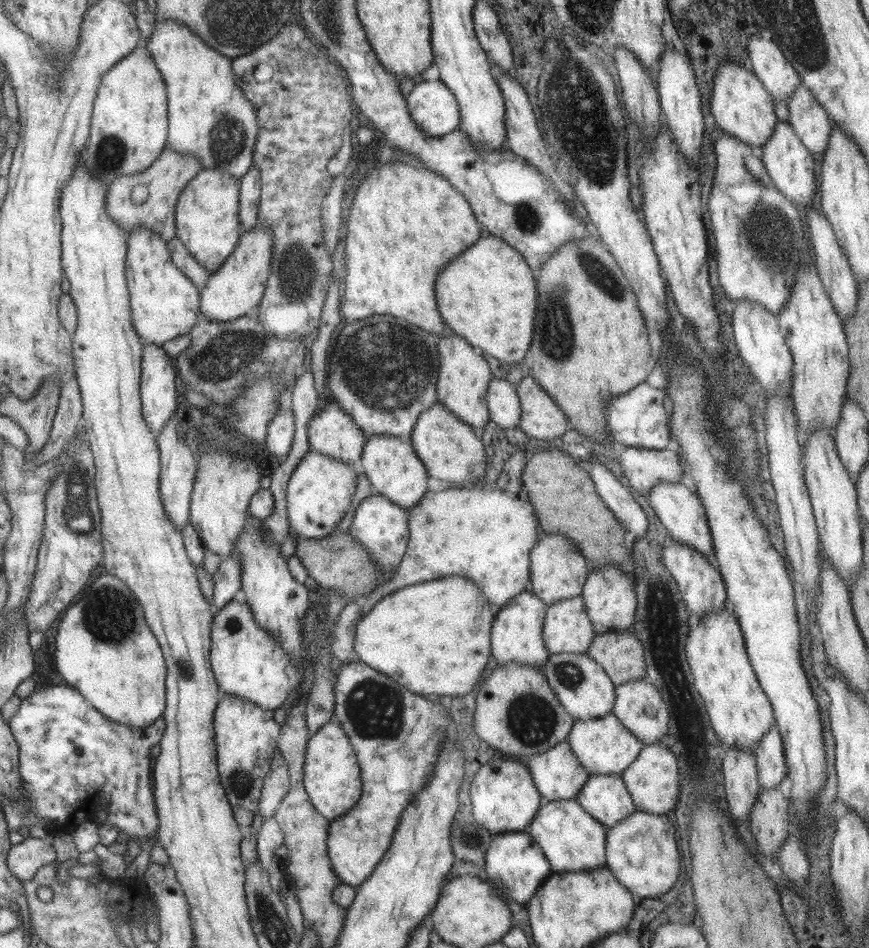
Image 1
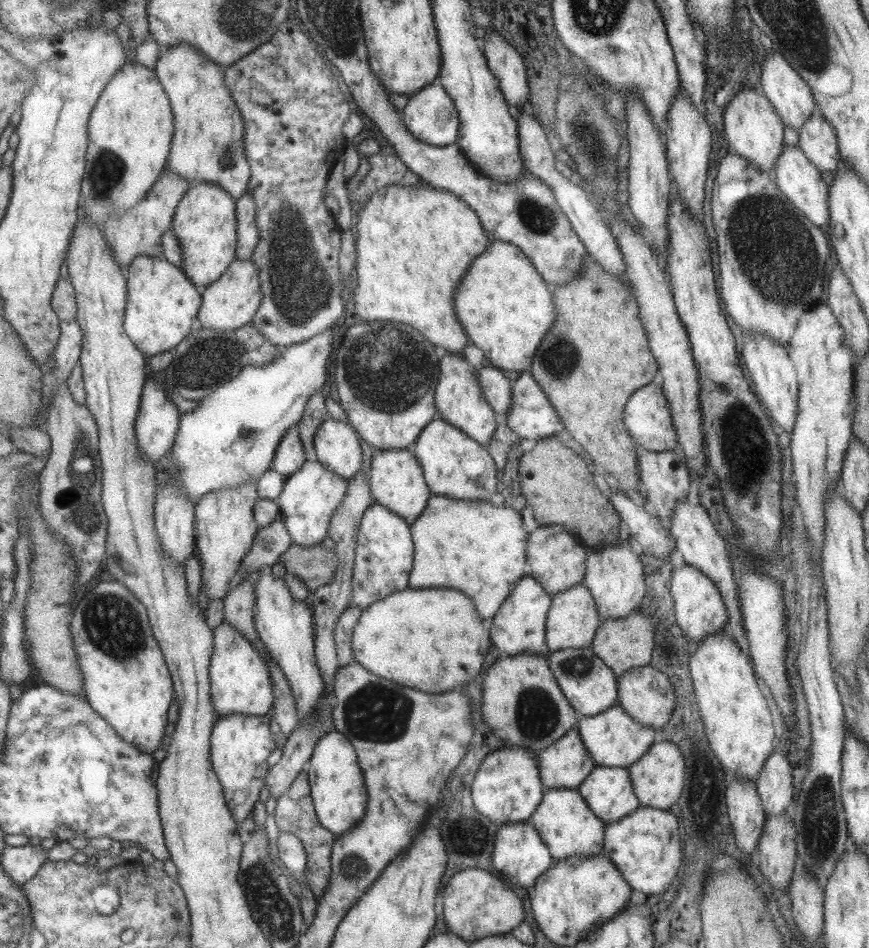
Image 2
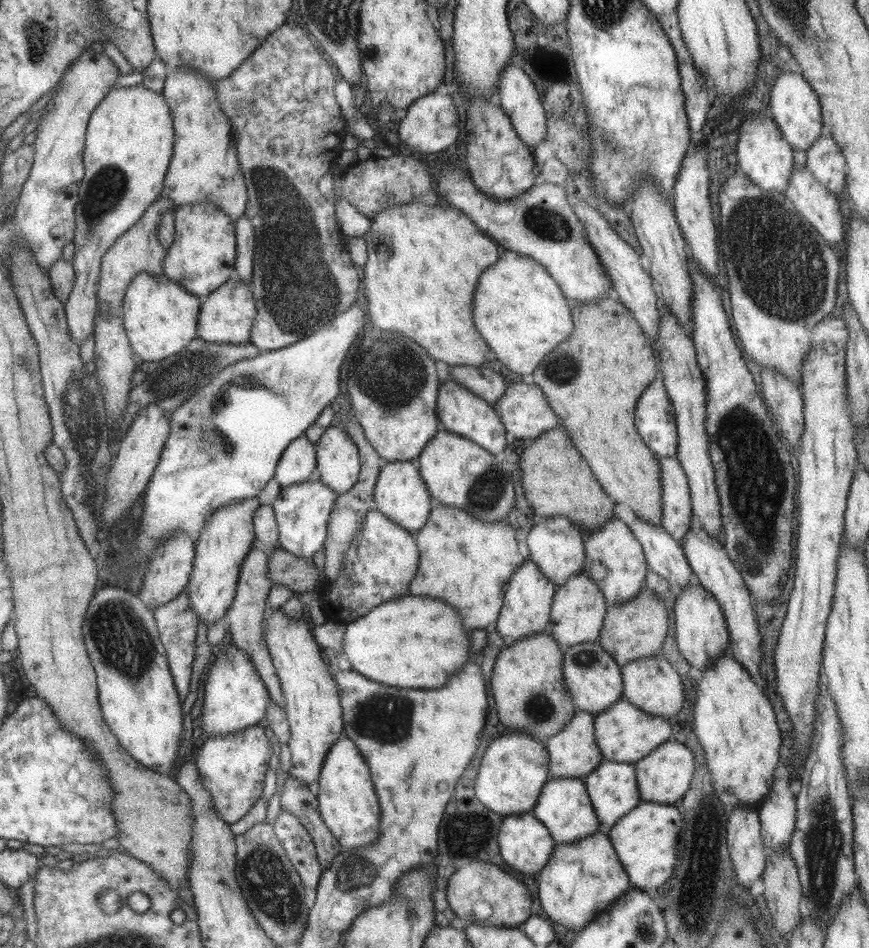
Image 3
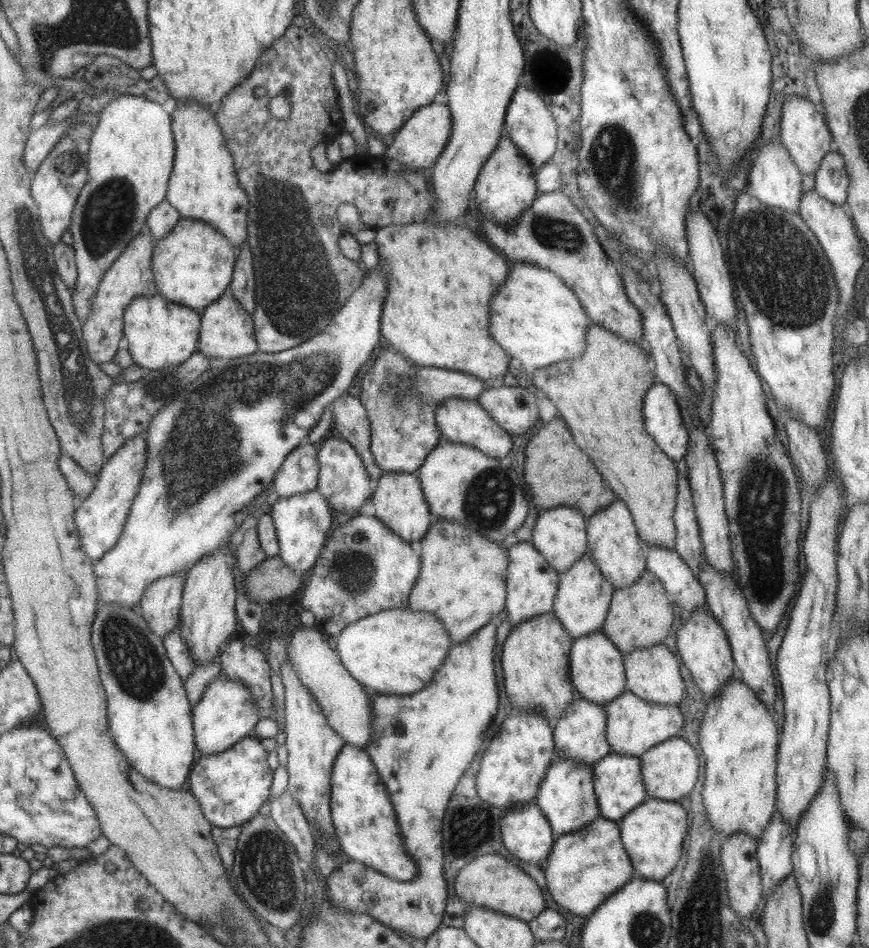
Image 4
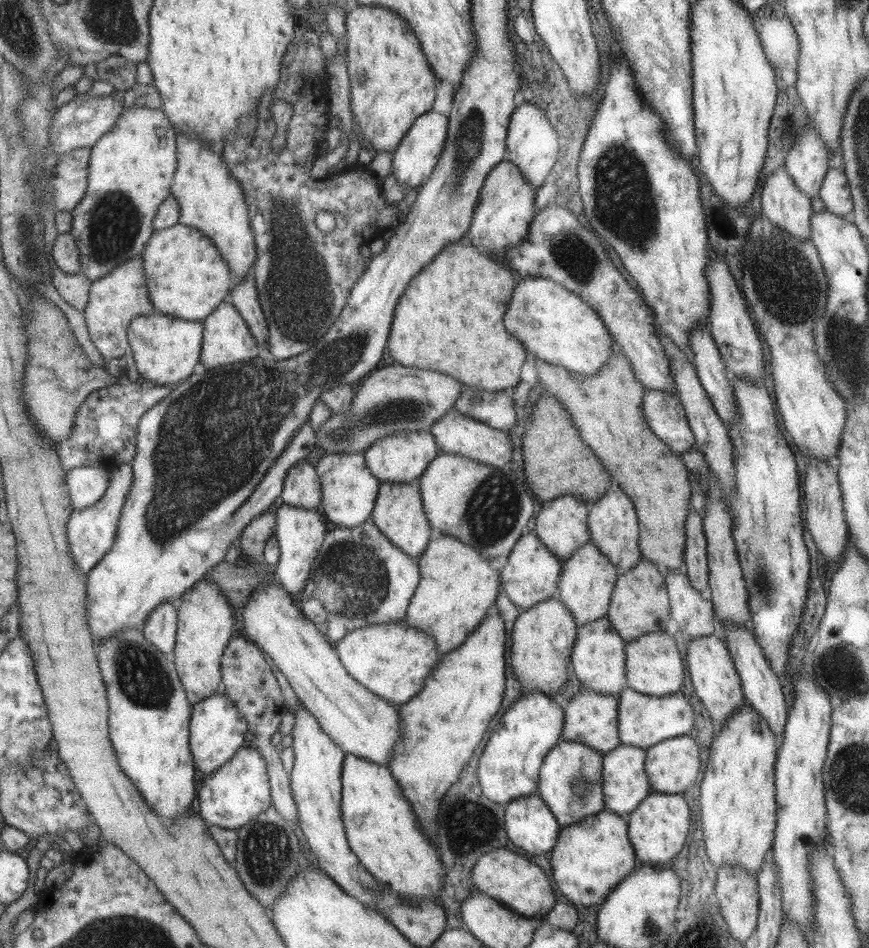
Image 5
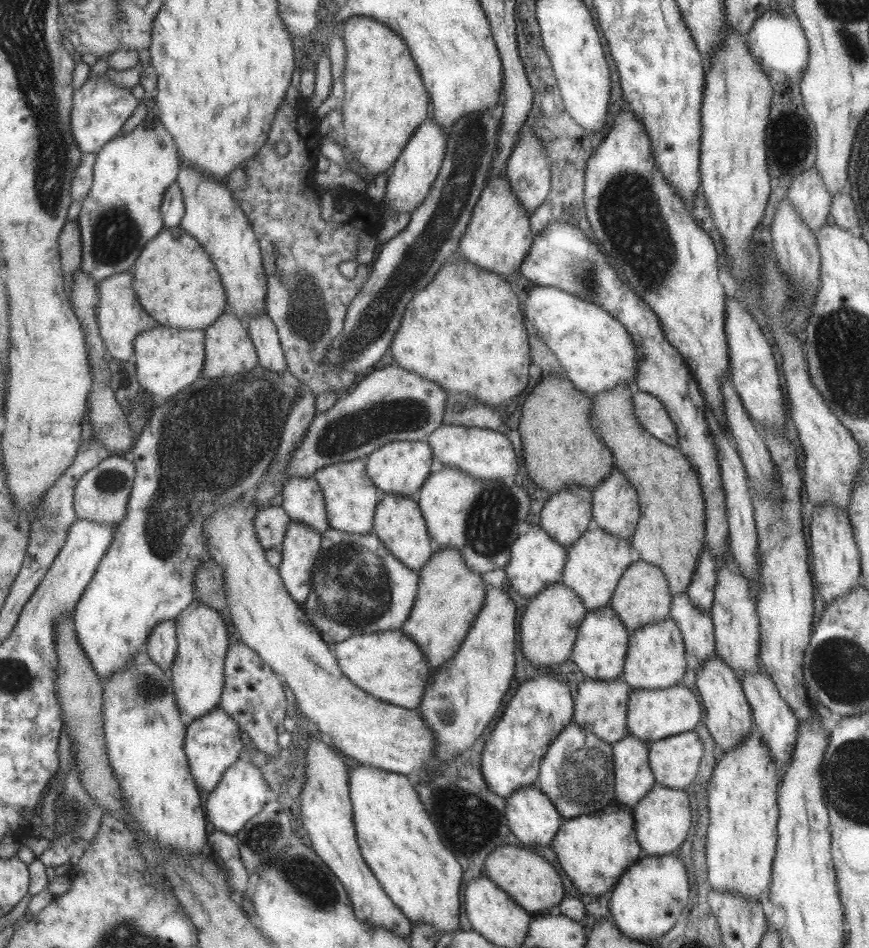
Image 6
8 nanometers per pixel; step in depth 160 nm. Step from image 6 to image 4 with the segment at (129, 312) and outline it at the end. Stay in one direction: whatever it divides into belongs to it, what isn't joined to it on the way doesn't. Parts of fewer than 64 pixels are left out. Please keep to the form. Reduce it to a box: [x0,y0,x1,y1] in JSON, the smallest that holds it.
[82,233,158,366]

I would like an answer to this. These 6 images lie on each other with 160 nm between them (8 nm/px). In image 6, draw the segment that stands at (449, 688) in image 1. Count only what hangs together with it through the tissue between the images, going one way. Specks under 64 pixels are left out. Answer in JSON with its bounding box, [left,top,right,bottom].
[333,629,431,710]

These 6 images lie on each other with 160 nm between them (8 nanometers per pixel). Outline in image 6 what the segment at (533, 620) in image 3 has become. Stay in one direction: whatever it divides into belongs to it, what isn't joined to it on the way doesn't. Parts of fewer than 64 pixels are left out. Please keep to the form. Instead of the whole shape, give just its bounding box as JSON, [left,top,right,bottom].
[502,524,566,599]

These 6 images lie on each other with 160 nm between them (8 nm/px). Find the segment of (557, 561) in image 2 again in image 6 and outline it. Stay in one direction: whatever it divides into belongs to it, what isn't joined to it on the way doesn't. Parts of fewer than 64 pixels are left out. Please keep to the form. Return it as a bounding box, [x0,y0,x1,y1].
[538,484,593,549]

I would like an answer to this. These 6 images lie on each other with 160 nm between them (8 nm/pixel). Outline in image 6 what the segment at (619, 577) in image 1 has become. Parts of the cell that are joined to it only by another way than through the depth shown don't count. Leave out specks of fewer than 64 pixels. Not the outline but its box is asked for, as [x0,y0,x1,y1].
[591,468,640,541]

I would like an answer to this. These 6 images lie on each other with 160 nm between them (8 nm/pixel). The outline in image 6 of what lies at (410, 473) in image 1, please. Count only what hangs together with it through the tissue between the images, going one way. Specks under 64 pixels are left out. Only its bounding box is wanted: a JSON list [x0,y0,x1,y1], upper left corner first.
[371,494,434,572]

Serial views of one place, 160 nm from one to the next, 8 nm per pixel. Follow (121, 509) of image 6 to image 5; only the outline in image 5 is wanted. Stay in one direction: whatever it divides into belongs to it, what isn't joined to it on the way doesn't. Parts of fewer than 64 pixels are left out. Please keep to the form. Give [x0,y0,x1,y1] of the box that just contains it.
[64,467,109,510]

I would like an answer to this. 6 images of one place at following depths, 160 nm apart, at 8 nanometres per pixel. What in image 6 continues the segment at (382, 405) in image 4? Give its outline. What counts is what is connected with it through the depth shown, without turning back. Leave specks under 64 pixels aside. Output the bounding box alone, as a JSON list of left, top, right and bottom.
[365,441,433,497]

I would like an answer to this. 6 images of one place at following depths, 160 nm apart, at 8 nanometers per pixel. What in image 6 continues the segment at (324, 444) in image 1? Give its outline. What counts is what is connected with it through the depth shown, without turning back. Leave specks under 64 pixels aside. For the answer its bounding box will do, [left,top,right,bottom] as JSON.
[312,458,384,534]

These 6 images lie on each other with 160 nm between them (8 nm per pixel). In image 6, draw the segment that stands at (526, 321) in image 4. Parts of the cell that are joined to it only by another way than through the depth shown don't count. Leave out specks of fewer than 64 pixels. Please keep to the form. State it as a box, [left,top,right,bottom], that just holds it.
[522,285,637,396]

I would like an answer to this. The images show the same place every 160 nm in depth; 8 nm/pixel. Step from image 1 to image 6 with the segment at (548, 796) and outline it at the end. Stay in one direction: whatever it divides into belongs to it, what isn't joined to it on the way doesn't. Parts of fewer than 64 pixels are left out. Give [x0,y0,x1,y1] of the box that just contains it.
[571,677,630,745]

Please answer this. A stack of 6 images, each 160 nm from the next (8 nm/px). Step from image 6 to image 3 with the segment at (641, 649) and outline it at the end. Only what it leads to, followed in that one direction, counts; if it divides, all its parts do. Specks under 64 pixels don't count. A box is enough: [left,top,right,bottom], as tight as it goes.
[620,656,683,719]

